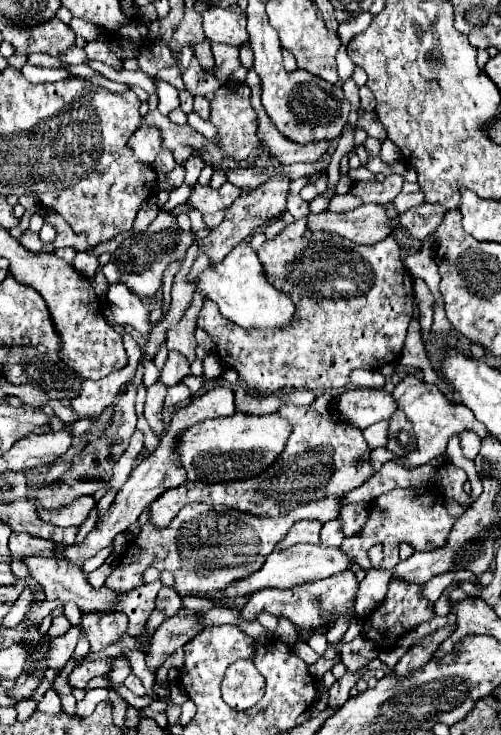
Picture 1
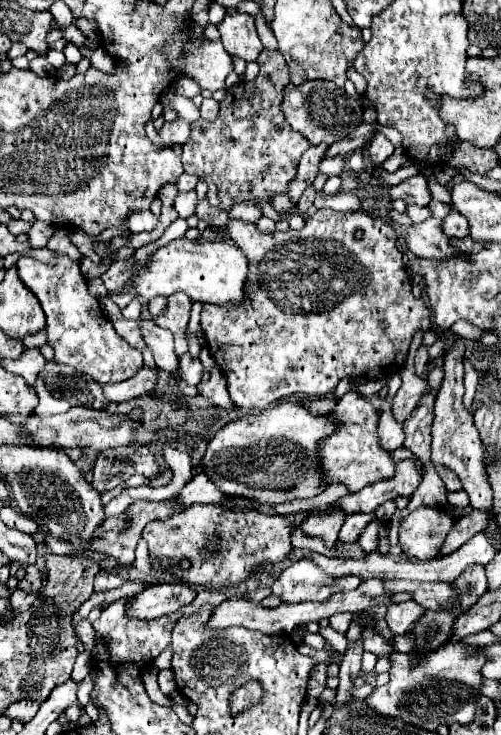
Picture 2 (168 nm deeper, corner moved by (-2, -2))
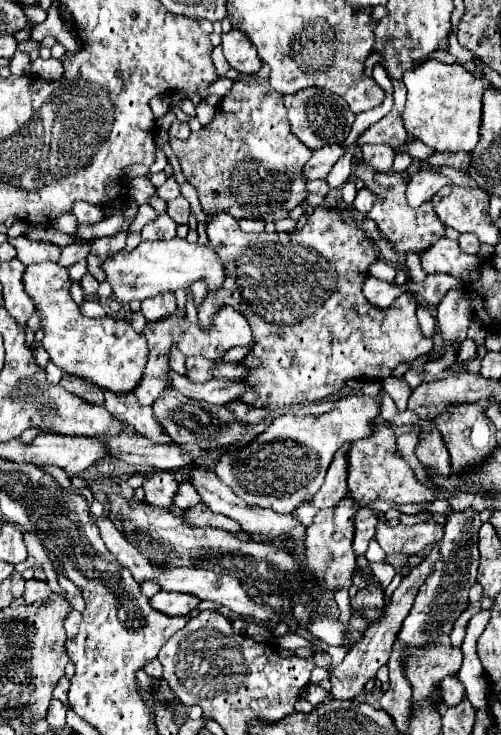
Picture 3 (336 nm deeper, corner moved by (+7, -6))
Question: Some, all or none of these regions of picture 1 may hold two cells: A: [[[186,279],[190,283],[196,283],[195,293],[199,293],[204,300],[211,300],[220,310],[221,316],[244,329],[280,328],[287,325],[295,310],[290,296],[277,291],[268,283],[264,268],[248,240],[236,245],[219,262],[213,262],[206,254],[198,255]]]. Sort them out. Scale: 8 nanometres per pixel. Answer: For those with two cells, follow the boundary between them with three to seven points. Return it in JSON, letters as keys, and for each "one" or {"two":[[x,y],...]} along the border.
{"A":"one"}

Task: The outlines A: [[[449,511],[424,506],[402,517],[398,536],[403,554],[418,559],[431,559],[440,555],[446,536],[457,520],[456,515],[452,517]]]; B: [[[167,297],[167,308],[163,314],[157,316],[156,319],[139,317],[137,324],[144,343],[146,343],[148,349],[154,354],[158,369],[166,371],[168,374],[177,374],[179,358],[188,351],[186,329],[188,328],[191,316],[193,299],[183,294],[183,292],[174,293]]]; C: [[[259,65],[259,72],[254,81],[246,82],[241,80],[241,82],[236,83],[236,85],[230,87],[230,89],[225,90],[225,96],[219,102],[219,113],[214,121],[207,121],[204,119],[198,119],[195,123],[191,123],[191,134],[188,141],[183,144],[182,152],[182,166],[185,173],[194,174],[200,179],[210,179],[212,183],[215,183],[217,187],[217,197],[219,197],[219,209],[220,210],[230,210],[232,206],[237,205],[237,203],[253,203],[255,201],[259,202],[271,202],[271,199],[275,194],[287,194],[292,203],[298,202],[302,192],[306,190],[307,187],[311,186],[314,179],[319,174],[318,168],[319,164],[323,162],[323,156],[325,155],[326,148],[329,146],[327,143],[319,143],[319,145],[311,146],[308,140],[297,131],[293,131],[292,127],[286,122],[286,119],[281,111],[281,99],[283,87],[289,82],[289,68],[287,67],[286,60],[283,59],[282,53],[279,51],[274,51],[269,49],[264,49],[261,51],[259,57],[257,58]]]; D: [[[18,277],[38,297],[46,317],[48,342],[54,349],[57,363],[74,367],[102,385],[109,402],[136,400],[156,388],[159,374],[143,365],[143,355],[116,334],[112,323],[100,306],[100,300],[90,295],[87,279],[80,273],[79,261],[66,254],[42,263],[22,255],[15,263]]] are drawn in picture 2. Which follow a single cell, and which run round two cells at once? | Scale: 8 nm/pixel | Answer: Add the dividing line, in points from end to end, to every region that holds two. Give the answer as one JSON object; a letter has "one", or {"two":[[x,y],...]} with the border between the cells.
{"A":"one","B":{"two":[[154,318],[153,320],[159,326],[166,328],[170,332],[173,350],[178,358]]},"C":{"two":[[311,146],[297,160],[295,175],[286,186],[286,193]]},"D":{"two":[[143,365],[124,380],[109,381],[102,385]]}}

